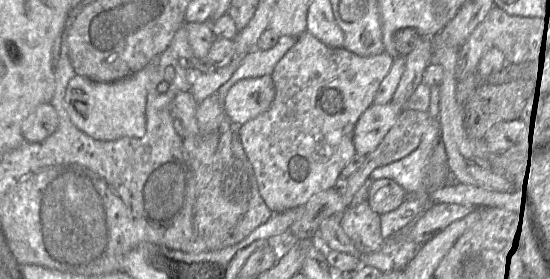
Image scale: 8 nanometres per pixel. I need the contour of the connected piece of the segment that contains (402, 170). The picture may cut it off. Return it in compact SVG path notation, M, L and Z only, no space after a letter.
M439 121L433 124L423 135L419 146L404 158L376 168L369 179L392 179L406 192L406 198L415 194L427 194L447 184L453 178L447 165L433 164L432 153L441 138Z

